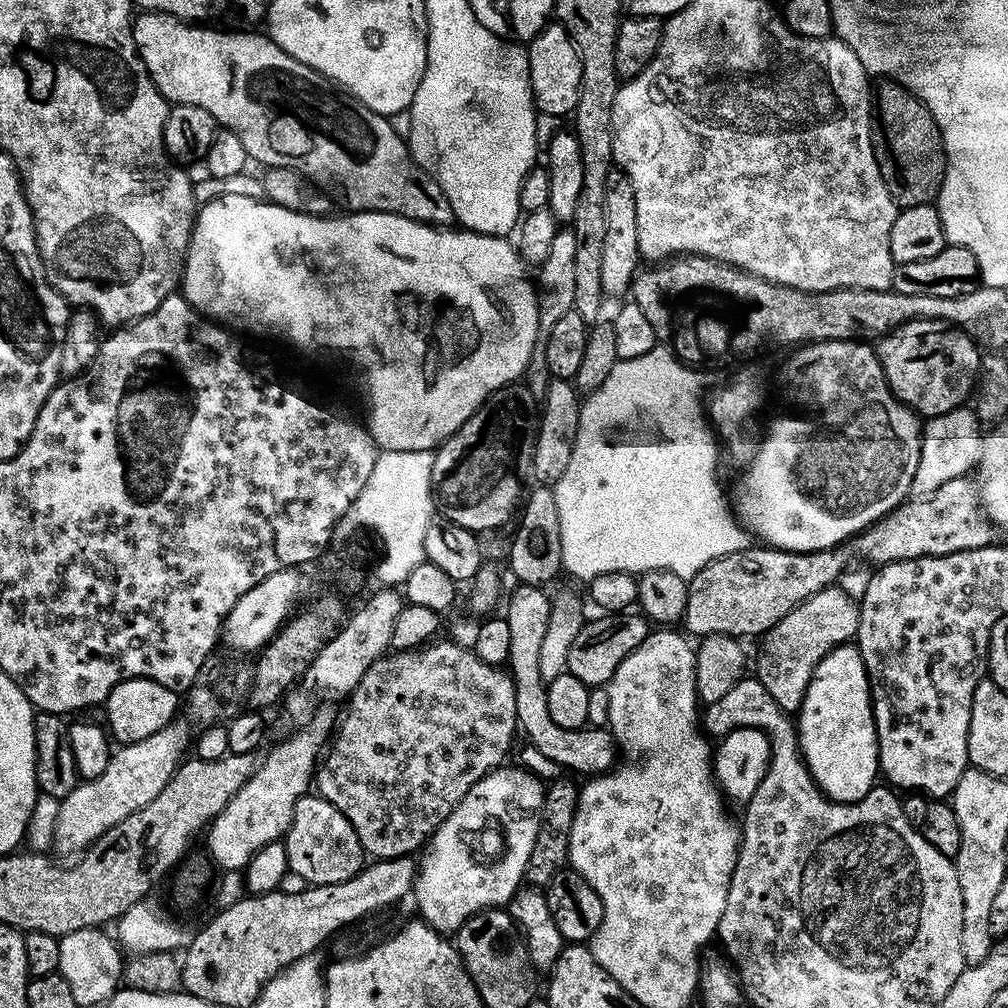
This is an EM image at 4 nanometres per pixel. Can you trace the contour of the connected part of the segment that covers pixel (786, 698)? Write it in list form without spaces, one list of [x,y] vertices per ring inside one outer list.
[[[833,586],[814,594],[806,602],[794,606],[794,610],[790,610],[790,614],[786,614],[786,618],[779,620],[769,632],[759,637],[760,653],[756,656],[755,679],[760,680],[762,686],[766,686],[766,690],[770,690],[770,698],[774,698],[774,702],[778,702],[778,706],[783,712],[795,713],[799,709],[806,686],[810,682],[818,662],[831,648],[849,643],[855,637],[859,621],[859,603],[852,600],[850,594],[843,592],[839,586]]]

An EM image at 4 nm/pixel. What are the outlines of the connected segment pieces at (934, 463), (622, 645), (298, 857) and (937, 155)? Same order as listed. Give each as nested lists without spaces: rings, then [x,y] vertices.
[[[961,406],[941,416],[931,417],[923,425],[920,442],[920,469],[912,483],[912,492],[923,494],[938,490],[942,482],[968,476],[977,467],[982,438],[978,434],[979,419],[971,407]]]
[[[634,610],[606,614],[592,622],[587,621],[568,650],[566,669],[589,688],[601,687],[612,679],[618,665],[648,637],[649,631],[646,616]]]
[[[305,794],[292,811],[292,820],[282,837],[288,855],[288,867],[305,885],[337,884],[357,876],[366,864],[364,847],[354,834],[354,826],[330,802],[318,794]]]
[[[880,78],[874,84],[874,112],[878,117],[878,132],[884,135],[884,144],[892,156],[877,155],[876,161],[882,170],[882,182],[894,198],[897,209],[923,204],[932,204],[944,185],[944,175],[948,169],[948,156],[944,153],[944,139],[930,114],[930,110],[913,92],[903,88],[894,80]]]

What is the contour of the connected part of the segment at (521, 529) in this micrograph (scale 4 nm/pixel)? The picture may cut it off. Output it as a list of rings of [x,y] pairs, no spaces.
[[[533,487],[533,492],[529,491],[526,496],[526,503],[519,513],[520,525],[516,528],[516,533],[512,536],[512,545],[508,548],[508,568],[517,577],[521,584],[529,584],[535,588],[544,588],[562,572],[562,534],[560,533],[560,523],[558,522],[558,510],[556,509],[556,493],[551,487]]]

